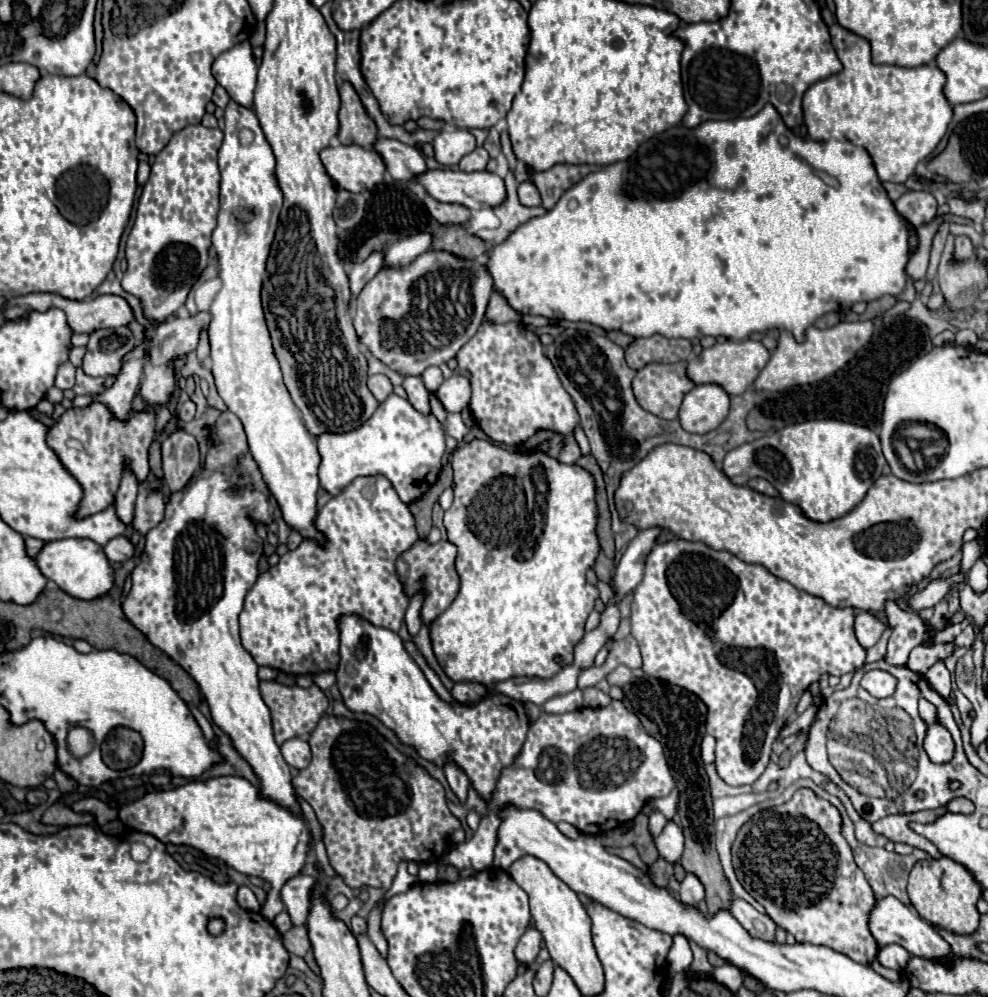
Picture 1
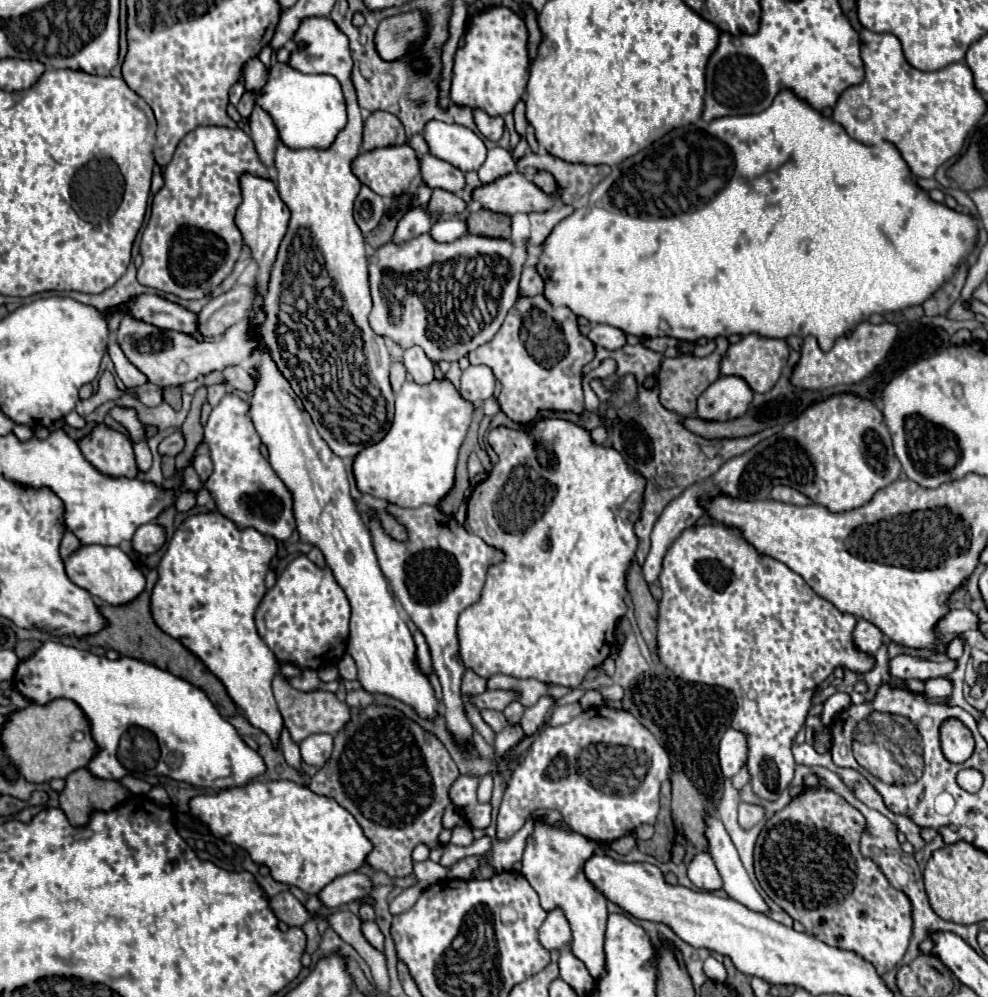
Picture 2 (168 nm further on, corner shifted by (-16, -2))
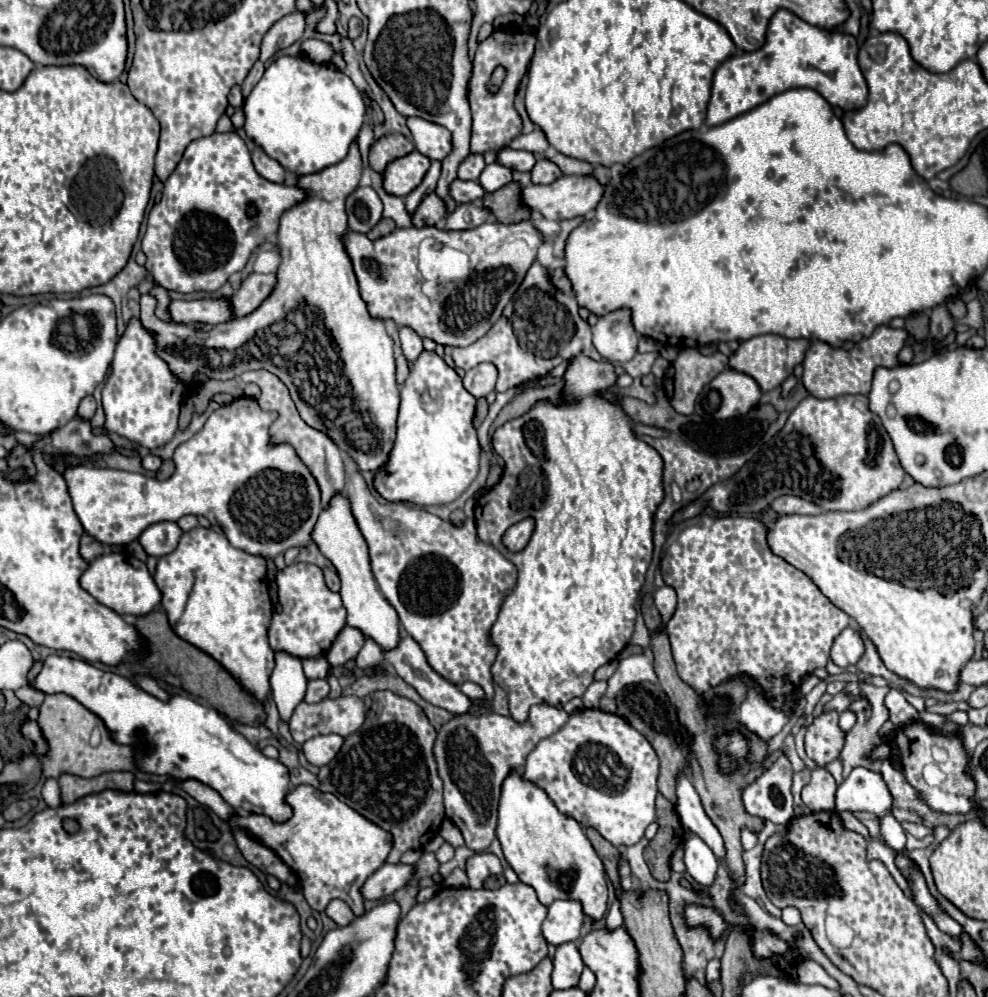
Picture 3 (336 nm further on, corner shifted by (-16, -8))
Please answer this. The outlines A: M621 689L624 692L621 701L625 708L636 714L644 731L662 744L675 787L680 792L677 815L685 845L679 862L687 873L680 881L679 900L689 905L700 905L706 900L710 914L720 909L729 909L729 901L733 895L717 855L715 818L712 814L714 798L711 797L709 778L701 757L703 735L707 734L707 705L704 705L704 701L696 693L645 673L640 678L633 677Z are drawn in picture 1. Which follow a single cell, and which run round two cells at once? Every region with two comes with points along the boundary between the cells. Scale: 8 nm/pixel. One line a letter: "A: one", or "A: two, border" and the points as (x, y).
A: two, border (687, 873), (689, 871), (693, 873), (702, 884), (705, 899)

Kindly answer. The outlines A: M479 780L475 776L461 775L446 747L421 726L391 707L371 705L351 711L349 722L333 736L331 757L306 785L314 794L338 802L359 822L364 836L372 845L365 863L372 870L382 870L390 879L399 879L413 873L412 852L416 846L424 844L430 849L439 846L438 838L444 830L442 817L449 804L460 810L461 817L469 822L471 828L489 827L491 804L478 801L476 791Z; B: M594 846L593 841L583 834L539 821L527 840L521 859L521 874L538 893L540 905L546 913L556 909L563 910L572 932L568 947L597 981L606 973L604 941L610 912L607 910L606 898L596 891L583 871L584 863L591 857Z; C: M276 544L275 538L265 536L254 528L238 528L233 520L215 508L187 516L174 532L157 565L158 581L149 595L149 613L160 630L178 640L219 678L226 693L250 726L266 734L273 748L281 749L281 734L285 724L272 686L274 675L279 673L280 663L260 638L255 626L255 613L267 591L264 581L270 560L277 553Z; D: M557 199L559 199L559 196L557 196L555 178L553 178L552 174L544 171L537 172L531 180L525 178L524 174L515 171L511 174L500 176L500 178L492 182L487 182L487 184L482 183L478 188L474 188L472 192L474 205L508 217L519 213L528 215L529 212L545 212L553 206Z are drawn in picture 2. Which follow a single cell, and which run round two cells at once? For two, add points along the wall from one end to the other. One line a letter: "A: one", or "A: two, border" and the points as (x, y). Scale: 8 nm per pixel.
A: two, border (460, 774), (451, 784), (448, 791), (453, 803)
B: one
C: one
D: two, border (529, 180), (546, 194), (556, 194)

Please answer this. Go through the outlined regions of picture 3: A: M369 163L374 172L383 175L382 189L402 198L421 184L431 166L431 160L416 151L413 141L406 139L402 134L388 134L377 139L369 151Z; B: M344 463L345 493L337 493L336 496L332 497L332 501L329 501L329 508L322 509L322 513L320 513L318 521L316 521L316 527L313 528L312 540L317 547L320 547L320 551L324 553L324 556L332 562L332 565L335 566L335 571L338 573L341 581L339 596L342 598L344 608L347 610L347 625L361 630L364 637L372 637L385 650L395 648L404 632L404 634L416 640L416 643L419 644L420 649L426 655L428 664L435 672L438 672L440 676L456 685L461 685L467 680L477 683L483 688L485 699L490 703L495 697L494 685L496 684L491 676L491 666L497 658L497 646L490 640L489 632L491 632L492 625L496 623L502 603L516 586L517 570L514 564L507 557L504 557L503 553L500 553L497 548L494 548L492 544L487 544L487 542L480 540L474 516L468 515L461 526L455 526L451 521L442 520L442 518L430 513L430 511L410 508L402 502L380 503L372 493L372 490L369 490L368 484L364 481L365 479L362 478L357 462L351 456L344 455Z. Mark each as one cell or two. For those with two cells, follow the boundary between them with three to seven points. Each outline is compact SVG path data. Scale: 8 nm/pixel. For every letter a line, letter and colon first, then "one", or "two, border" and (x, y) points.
A: two, border (414, 148), (410, 153), (394, 159), (384, 169), (383, 175)
B: two, border (344, 493), (356, 526), (367, 546), (371, 574), (379, 591), (397, 614), (403, 631)

